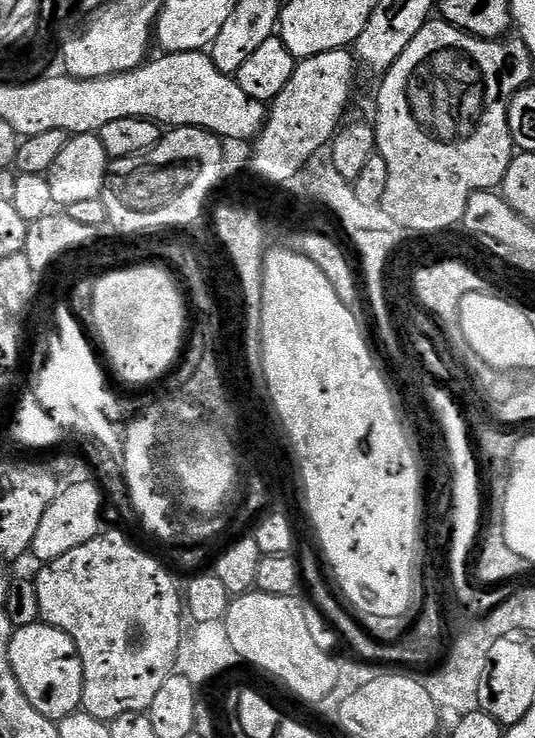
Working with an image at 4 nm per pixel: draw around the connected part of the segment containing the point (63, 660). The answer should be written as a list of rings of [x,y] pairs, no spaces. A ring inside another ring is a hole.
[[[43,622],[15,629],[10,638],[10,670],[14,670],[14,678],[18,678],[26,702],[30,702],[38,714],[58,722],[81,711],[82,662],[74,642],[62,630]]]

